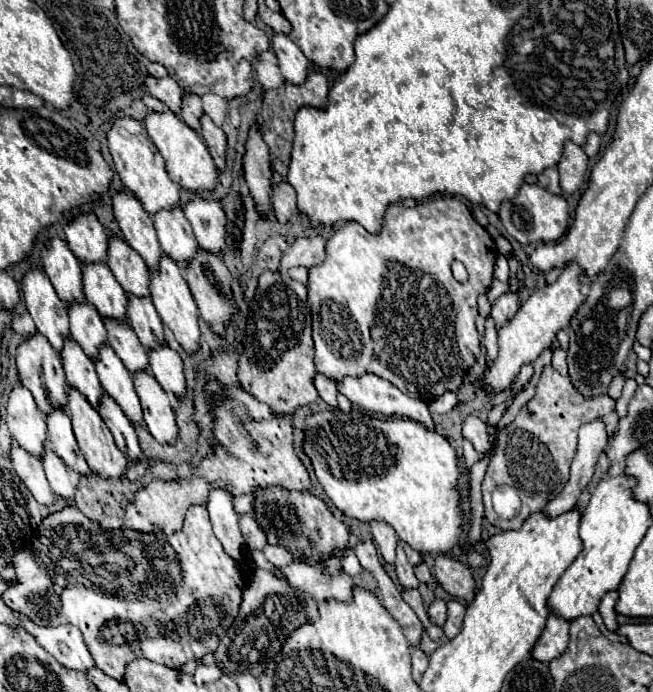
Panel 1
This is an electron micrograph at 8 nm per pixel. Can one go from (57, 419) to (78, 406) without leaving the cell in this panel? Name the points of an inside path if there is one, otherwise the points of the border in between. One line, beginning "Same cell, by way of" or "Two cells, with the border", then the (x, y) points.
Two cells, with the border (66, 408), (72, 421), (72, 428), (75, 437), (77, 438), (78, 446), (81, 448), (81, 451), (85, 456), (85, 461), (88, 463), (90, 472)

